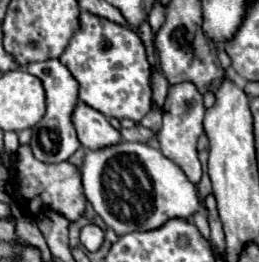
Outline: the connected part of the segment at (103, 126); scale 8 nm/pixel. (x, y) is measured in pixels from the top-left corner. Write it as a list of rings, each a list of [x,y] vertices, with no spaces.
[[[82,101],[74,107],[74,127],[86,149],[100,149],[120,141],[120,133],[108,123],[108,119]]]

